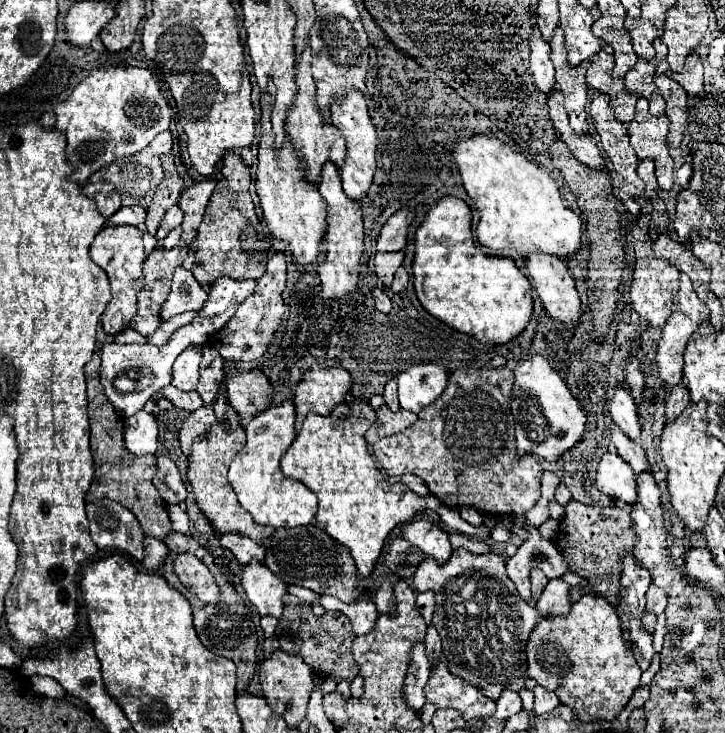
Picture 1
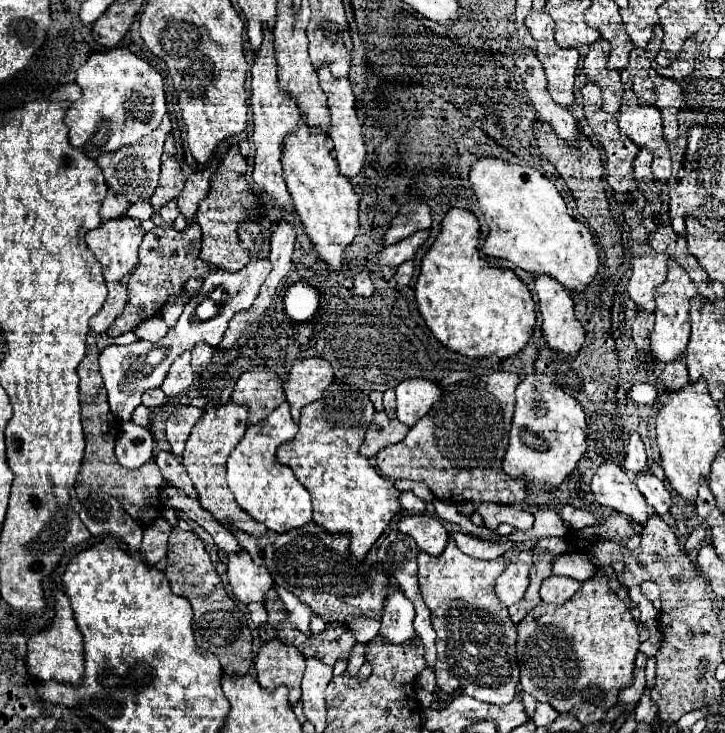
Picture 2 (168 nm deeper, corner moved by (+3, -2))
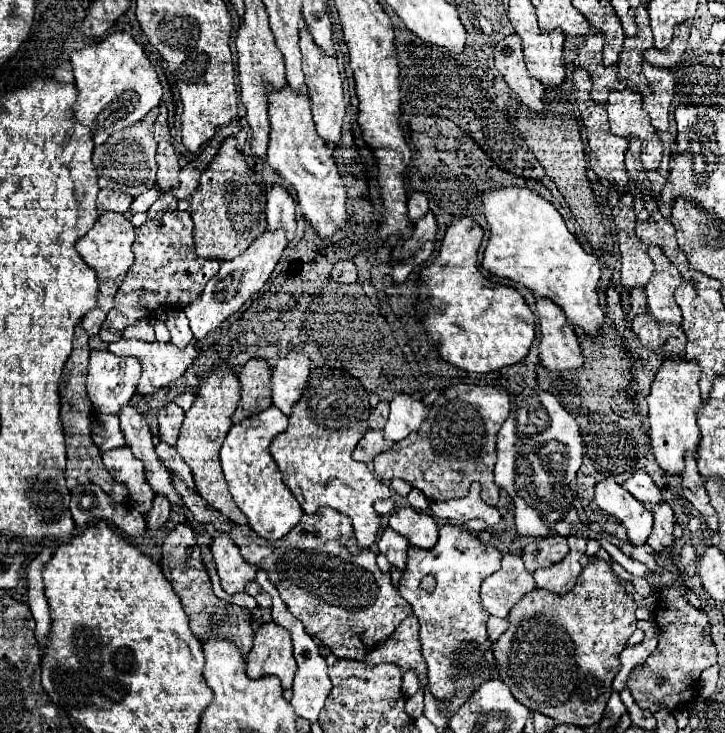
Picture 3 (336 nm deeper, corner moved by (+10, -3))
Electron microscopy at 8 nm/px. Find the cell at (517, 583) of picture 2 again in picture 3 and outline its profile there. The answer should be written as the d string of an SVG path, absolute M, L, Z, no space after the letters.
M503 555L501 570L491 574L481 586L483 606L491 616L505 618L513 604L535 588L533 574L525 570L518 555Z

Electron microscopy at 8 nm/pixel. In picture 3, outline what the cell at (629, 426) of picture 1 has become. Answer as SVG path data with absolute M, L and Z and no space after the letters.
M635 472L623 486L633 498L637 498L641 504L645 506L655 506L655 504L661 504L663 498L661 498L661 492L659 488L655 486L655 482L645 474L645 472Z

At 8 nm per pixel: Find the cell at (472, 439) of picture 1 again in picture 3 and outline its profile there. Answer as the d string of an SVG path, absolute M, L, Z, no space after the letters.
M455 384L439 394L419 430L411 432L391 450L373 460L379 480L389 484L393 478L409 482L431 502L465 498L473 482L481 484L481 498L487 506L499 500L499 486L493 482L495 440L501 424L509 416L509 394L501 386Z

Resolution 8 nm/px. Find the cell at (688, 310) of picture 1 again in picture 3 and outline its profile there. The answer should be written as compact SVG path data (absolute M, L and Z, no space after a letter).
M651 244L647 254L651 256L651 260L655 264L655 272L649 280L649 284L645 286L649 312L655 316L657 322L679 324L681 322L681 312L679 312L679 306L675 304L673 292L679 286L681 274L671 264L671 260L661 252L661 248Z

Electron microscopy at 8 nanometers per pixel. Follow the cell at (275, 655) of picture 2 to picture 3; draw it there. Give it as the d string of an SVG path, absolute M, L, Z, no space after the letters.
M275 622L263 624L253 640L253 648L247 654L247 676L261 678L273 674L281 680L283 688L291 688L295 674L295 658L289 630Z

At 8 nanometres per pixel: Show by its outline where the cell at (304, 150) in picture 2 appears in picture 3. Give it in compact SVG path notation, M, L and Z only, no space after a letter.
M285 84L283 90L269 88L267 102L269 102L269 120L271 120L267 162L271 168L277 170L281 180L295 190L301 212L305 220L317 230L317 234L321 238L333 236L337 228L345 226L347 190L337 172L333 152L327 148L325 140L317 136L311 118L309 98L289 88L289 84Z

